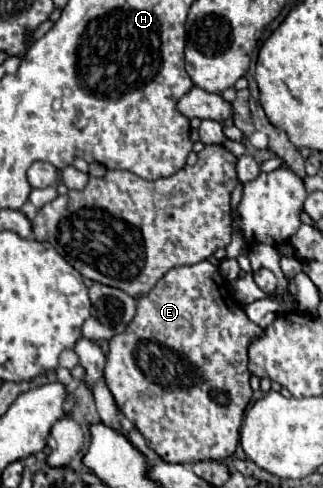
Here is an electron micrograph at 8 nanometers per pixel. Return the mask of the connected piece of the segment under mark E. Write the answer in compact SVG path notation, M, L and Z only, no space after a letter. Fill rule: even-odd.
M208 260L192 264L192 266L178 266L168 270L168 274L164 274L164 278L160 278L160 282L142 298L136 300L138 312L134 316L134 320L126 326L126 330L122 334L116 334L114 338L110 338L110 348L108 348L108 356L106 356L106 368L104 368L104 380L106 386L110 388L118 408L124 412L126 418L130 418L138 430L142 432L148 448L152 448L164 462L168 464L196 464L196 462L204 462L204 460L222 460L234 454L238 440L240 440L240 426L244 420L244 412L252 400L252 388L250 388L250 374L248 374L248 342L252 342L252 338L256 338L256 334L262 332L262 328L258 328L256 324L248 322L242 306L234 300L234 296L230 294L228 288L228 280L220 274L220 268L210 264Z

